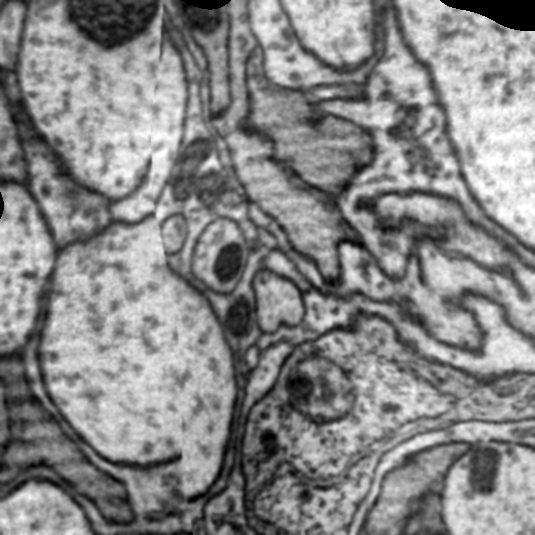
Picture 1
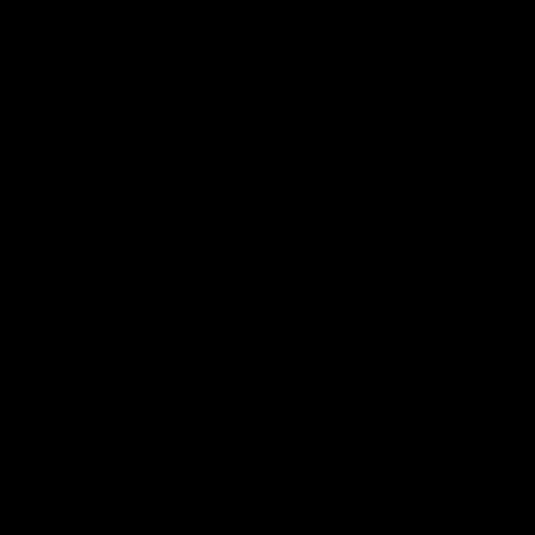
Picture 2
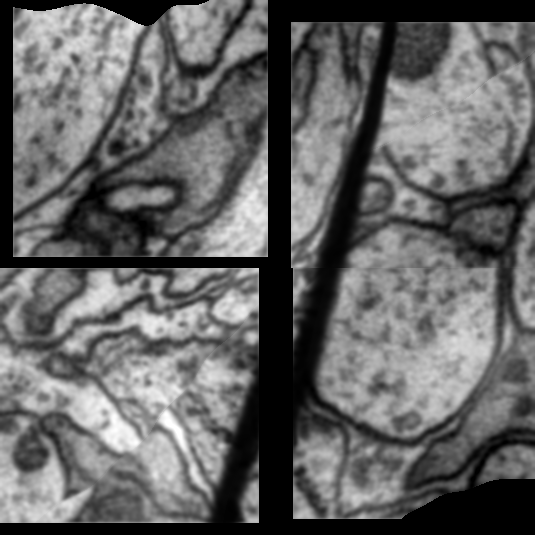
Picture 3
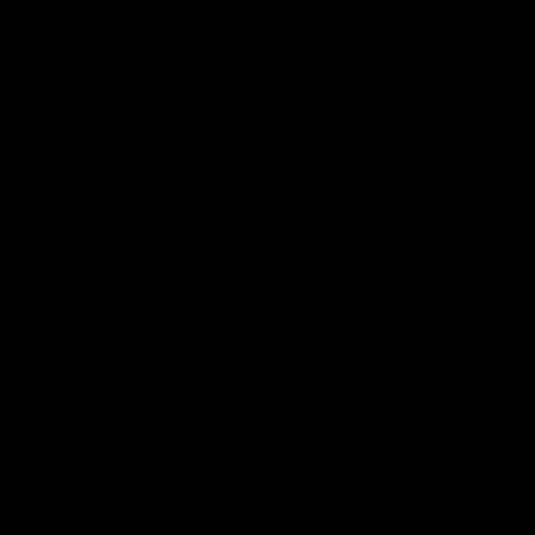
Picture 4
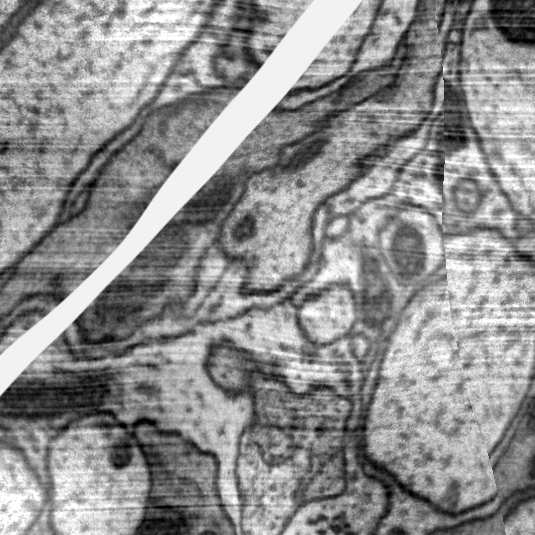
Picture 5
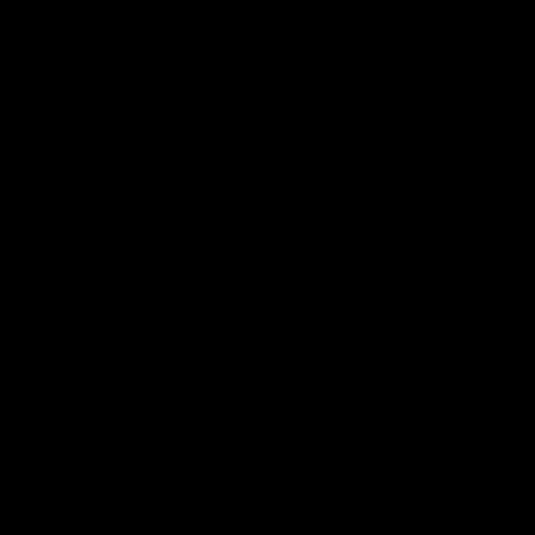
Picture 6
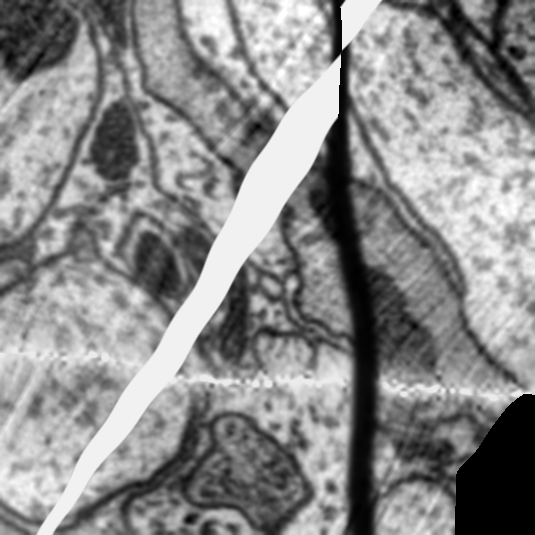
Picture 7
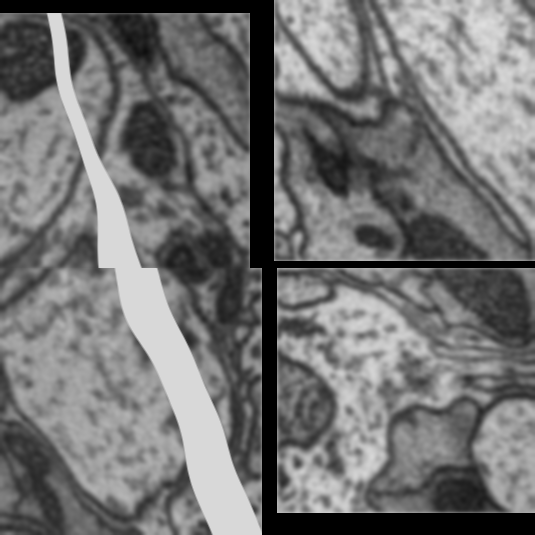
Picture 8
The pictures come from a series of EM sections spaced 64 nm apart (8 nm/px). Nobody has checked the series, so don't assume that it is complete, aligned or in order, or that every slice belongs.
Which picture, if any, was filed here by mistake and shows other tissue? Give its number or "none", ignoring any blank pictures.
none

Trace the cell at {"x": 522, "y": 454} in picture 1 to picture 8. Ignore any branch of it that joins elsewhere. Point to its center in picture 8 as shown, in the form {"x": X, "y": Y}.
{"x": 523, "y": 452}

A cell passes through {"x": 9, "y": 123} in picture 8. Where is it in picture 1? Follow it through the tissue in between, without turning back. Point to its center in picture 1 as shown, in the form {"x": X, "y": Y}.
{"x": 98, "y": 68}

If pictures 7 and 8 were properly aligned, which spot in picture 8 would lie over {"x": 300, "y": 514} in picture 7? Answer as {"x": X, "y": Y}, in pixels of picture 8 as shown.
{"x": 341, "y": 430}

